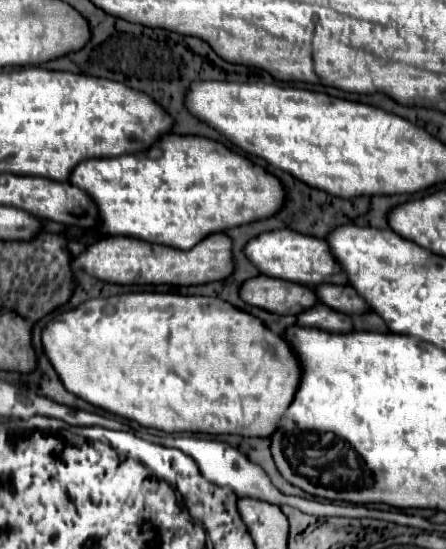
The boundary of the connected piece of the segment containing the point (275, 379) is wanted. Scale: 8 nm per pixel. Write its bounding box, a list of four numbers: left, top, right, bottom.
[43,292,299,438]

